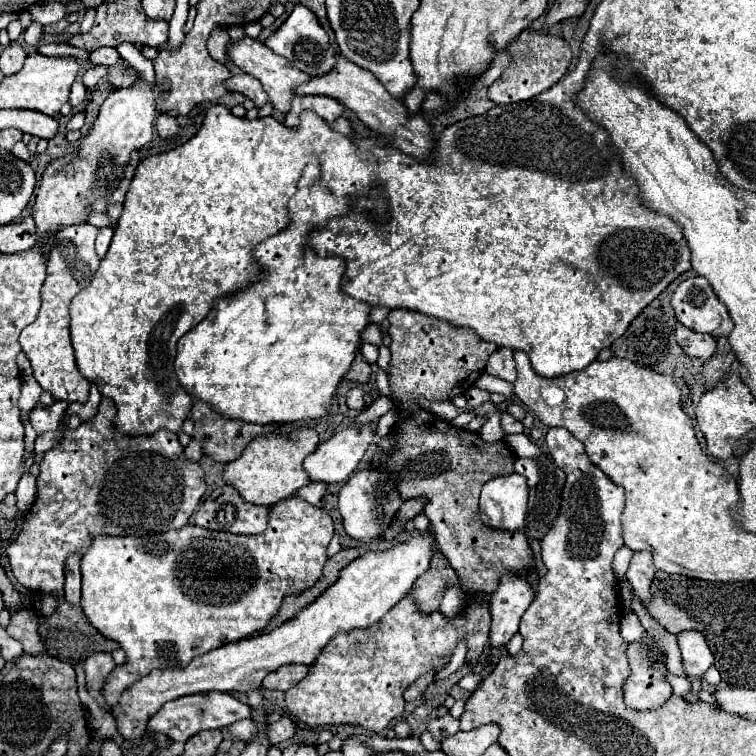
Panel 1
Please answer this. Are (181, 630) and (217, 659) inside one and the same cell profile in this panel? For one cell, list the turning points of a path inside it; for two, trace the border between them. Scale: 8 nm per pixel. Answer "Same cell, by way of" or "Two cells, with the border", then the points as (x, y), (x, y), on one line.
Two cells, with the border (148, 674), (151, 674), (155, 669), (184, 667), (198, 656), (203, 656), (216, 648), (220, 648), (220, 646), (225, 646), (226, 644), (261, 633)

